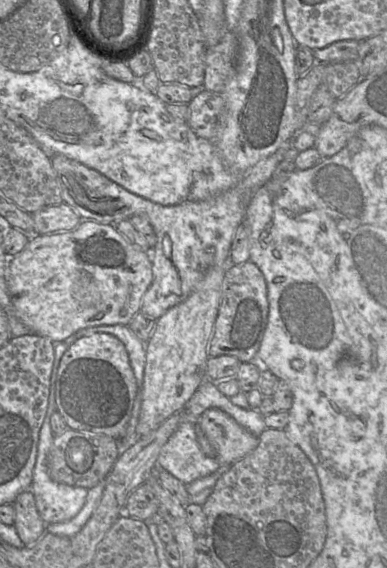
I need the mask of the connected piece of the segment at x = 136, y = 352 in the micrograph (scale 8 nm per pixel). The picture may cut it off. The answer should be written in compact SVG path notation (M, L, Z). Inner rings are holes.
M102 325L81 329L60 341L65 343L74 342L78 337L88 336L95 333L108 333L117 337L126 347L129 355L130 364L134 372L138 388L143 384L144 368L146 365L145 344L137 338L126 325Z

